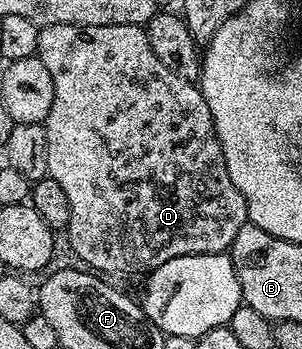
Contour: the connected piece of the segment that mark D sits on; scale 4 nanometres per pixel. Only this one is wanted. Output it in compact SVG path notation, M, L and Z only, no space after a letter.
M56 24L39 27L36 58L42 62L44 69L48 69L54 86L52 109L44 124L48 133L46 173L49 178L55 179L64 188L64 193L68 196L68 205L72 209L68 228L70 247L83 259L81 262L87 268L105 273L107 276L139 275L142 277L155 271L160 265L164 265L164 261L172 261L172 257L217 255L229 252L236 233L240 233L240 229L248 222L246 202L240 189L232 185L232 177L228 177L228 165L224 161L220 141L216 137L212 113L204 101L201 90L193 82L176 77L176 73L160 65L160 57L156 57L156 53L152 53L152 45L148 45L145 26L111 25L88 28L77 27L74 24Z

